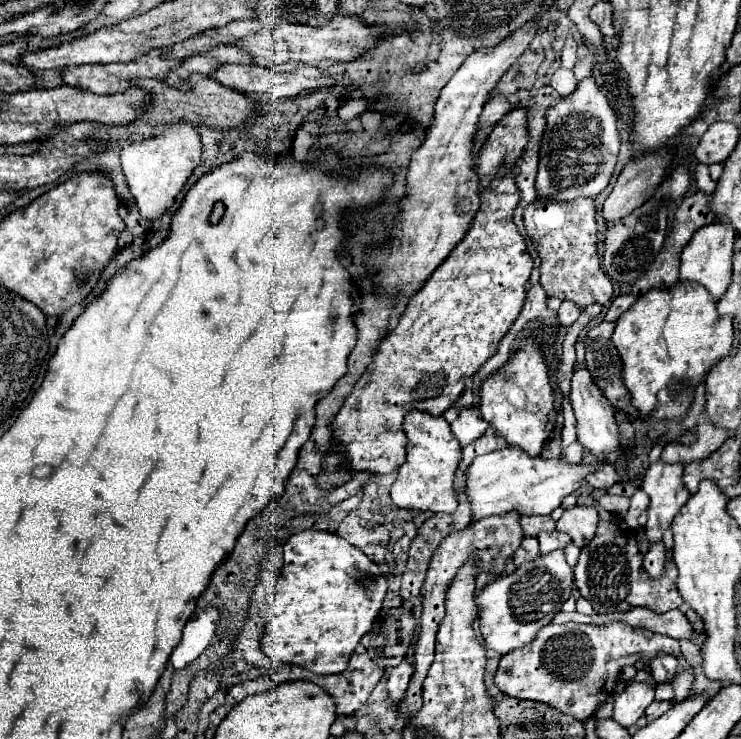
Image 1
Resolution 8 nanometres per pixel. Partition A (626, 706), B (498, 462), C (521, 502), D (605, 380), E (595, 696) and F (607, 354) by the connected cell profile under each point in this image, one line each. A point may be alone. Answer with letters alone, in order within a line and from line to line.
A
B C
D F
E

